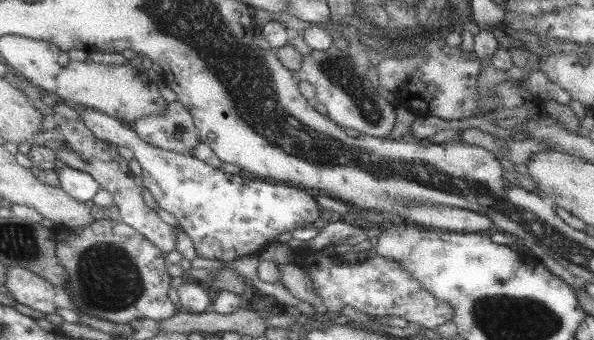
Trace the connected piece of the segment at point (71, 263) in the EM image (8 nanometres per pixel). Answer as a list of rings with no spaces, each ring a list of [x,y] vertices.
[[[99,218],[98,221],[93,222],[94,226],[86,226],[86,228],[80,228],[80,230],[74,230],[76,228],[62,228],[60,232],[60,238],[58,238],[58,254],[61,260],[61,263],[69,270],[71,274],[69,282],[69,287],[66,292],[70,296],[70,301],[72,302],[72,307],[76,308],[79,312],[85,312],[86,314],[91,314],[92,316],[100,316],[106,319],[110,319],[114,323],[128,324],[132,321],[138,321],[139,319],[154,319],[157,321],[168,320],[169,318],[175,317],[180,311],[180,303],[175,303],[172,298],[170,298],[170,288],[172,288],[172,280],[174,277],[171,275],[169,270],[169,259],[168,255],[164,250],[161,250],[151,239],[146,238],[144,234],[140,234],[136,228],[126,224],[120,218],[110,219],[110,218]]]

